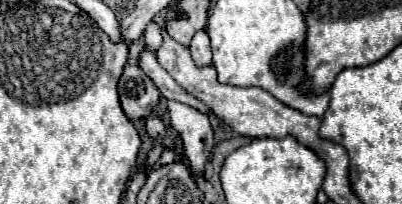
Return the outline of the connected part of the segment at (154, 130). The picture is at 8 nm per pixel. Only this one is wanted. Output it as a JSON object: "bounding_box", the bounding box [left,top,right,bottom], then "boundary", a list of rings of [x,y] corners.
{"bounding_box":[147,114,165,138],"boundary":[[[151,114],[151,116],[147,118],[147,134],[149,134],[151,138],[163,138],[163,132],[165,132],[165,126],[163,126],[161,118]]]}

